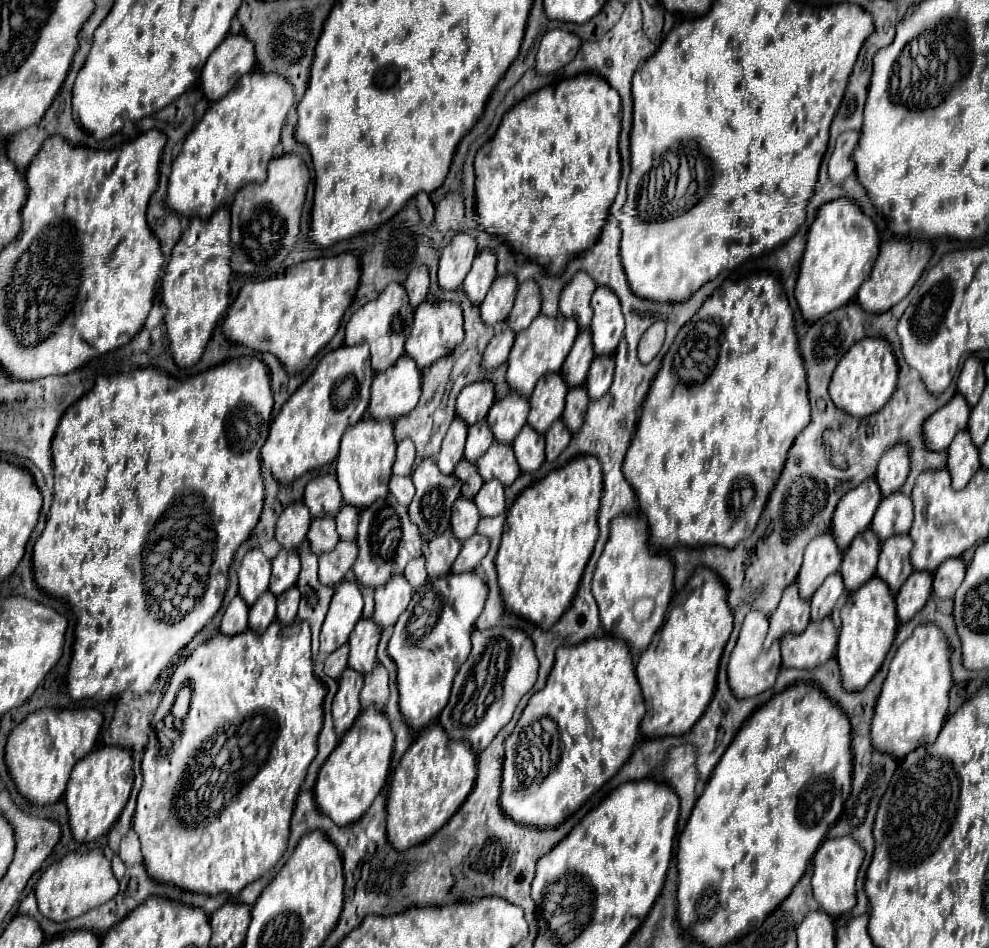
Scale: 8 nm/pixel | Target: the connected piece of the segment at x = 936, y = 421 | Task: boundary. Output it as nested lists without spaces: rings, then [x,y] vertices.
[[[955,394],[951,402],[947,402],[941,410],[931,414],[923,422],[923,442],[927,450],[943,452],[951,444],[953,436],[967,428],[969,406],[961,394]]]

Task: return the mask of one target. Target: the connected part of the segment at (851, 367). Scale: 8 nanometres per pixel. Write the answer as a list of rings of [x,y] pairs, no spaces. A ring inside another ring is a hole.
[[[863,338],[855,342],[851,350],[847,350],[847,354],[837,364],[829,384],[831,400],[837,408],[857,418],[879,412],[895,392],[897,370],[899,368],[897,368],[893,350],[885,338]]]

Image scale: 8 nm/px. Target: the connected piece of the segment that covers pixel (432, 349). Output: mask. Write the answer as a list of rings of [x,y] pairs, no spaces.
[[[423,302],[415,310],[411,334],[405,342],[405,352],[409,358],[415,360],[419,370],[431,366],[441,356],[451,354],[451,350],[463,340],[463,314],[459,310],[459,304],[453,302]]]

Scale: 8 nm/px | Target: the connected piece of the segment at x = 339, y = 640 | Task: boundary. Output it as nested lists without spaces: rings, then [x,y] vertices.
[[[341,582],[335,586],[335,594],[321,630],[321,656],[335,652],[349,640],[351,630],[361,618],[361,610],[363,596],[355,582]]]

